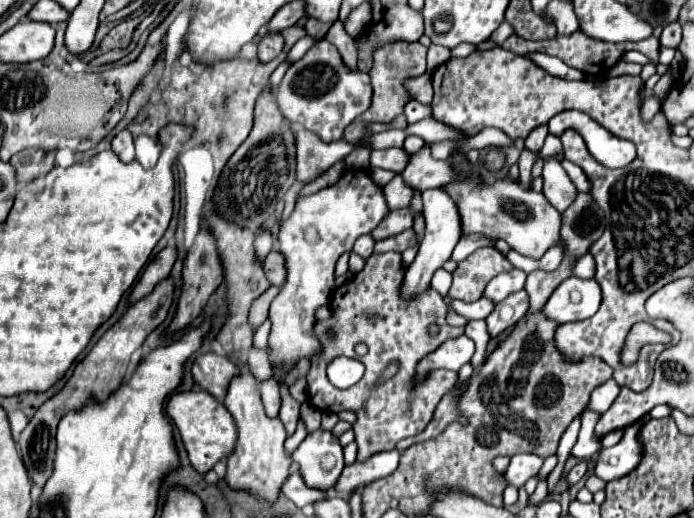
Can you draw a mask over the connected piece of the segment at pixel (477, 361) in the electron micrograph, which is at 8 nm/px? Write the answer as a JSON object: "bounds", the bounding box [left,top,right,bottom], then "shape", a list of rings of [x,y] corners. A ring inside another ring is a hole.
{"bounds":[465,321,489,369],"shape":[[[469,321],[465,327],[465,335],[475,341],[475,353],[471,357],[471,367],[477,369],[487,355],[489,337],[487,337],[487,329],[485,329],[485,321]]]}

